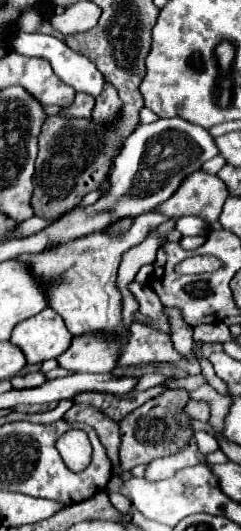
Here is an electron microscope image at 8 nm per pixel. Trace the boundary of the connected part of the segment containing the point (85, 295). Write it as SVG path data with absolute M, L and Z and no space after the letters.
M149 212L143 216L137 216L133 220L133 224L129 226L129 230L125 230L119 236L113 234L99 234L99 236L87 236L87 240L75 240L75 244L65 244L63 248L55 248L55 252L43 252L43 256L19 256L19 260L27 262L33 266L33 272L41 278L49 280L49 308L53 308L57 314L63 316L69 332L73 336L83 336L89 332L103 332L107 336L113 336L119 340L119 346L123 348L129 340L129 330L123 324L123 316L121 316L121 308L123 308L123 296L117 288L117 268L121 264L121 258L127 250L131 250L133 246L141 244L149 232L153 232L155 228L159 228L163 222L167 222L169 218L161 212Z

